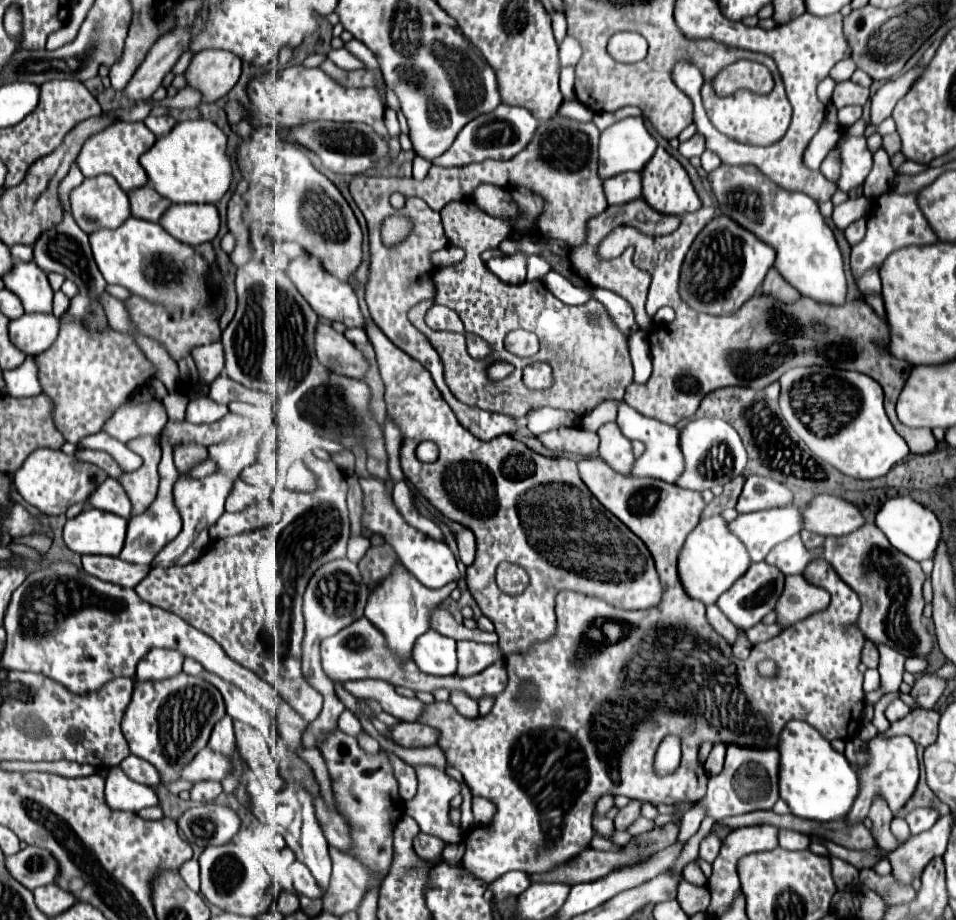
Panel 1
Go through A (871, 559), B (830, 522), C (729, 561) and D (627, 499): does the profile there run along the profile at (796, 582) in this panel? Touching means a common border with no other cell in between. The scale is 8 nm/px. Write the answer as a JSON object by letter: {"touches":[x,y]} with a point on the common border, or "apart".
{"A":"apart","B":"apart","C":"apart","D":{"touches":[818,611]}}

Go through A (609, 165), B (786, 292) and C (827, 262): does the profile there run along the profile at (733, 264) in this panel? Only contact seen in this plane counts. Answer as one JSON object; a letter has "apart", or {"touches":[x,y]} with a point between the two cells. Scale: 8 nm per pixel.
{"A":"apart","B":{"touches":[765,276]},"C":{"touches":[753,233]}}

